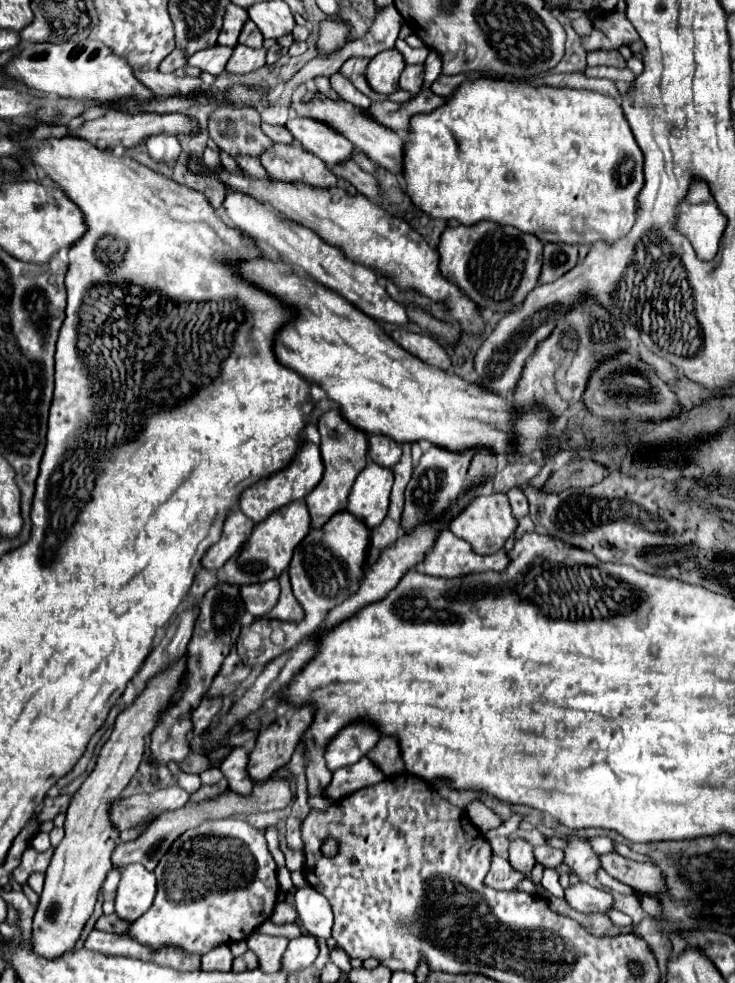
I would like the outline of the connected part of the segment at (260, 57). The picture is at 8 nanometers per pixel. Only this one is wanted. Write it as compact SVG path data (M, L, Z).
M236 44L234 54L228 60L226 72L230 72L230 74L248 74L248 72L254 72L254 70L262 68L264 64L266 64L266 48L254 50L254 48Z

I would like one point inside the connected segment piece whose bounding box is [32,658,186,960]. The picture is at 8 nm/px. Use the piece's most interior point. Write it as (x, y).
(80, 863)

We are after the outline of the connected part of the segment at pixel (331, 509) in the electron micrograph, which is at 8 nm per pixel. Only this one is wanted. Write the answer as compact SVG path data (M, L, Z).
M330 410L324 414L318 422L318 430L322 434L320 442L320 452L322 452L322 462L324 462L324 476L320 484L304 498L310 518L312 518L312 528L322 528L330 516L336 512L342 512L348 502L348 492L352 488L352 482L356 480L358 472L366 466L366 450L368 450L368 440L366 434L352 424L348 424L342 416L338 416L336 410Z

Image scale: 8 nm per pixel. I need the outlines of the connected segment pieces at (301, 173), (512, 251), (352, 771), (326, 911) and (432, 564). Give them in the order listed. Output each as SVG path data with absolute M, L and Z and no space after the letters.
M274 144L262 154L260 162L272 180L304 182L318 188L338 184L338 178L330 172L330 168L318 156L304 152L304 148L300 148L298 144Z
M478 222L474 226L448 226L438 244L440 272L446 280L462 288L480 308L510 312L534 290L542 266L542 242L512 226Z
M364 756L356 764L336 770L334 776L332 776L330 786L326 788L326 794L334 800L340 800L340 798L364 788L364 786L378 784L384 778L386 776L380 776L380 768L374 768L372 760L368 760Z
M300 888L296 894L296 908L298 908L298 916L302 920L302 926L316 938L328 940L330 938L330 930L334 923L334 916L330 910L328 900L324 900L324 896L320 896L320 892L316 892L314 888Z
M444 528L432 548L432 552L416 566L418 572L436 576L436 578L460 578L472 572L502 572L508 568L510 560L506 550L478 556L472 552L470 544L462 538L454 536L448 528Z

